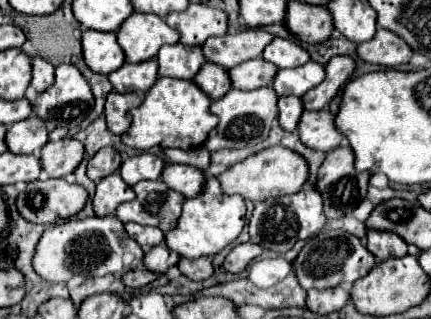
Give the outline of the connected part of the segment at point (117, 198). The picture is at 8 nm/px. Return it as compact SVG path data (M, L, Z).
M110 174L106 178L102 178L96 184L96 194L94 194L94 212L96 216L116 216L116 208L124 202L134 200L134 190L132 186L128 186L120 174Z

